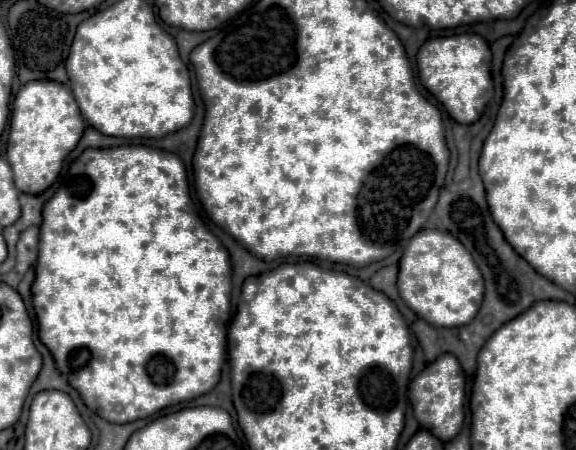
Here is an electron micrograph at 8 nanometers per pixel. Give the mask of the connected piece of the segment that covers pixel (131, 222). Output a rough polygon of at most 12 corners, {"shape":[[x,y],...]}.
{"shape":[[176,154],[44,206],[38,336],[116,424],[218,384],[226,248]]}

